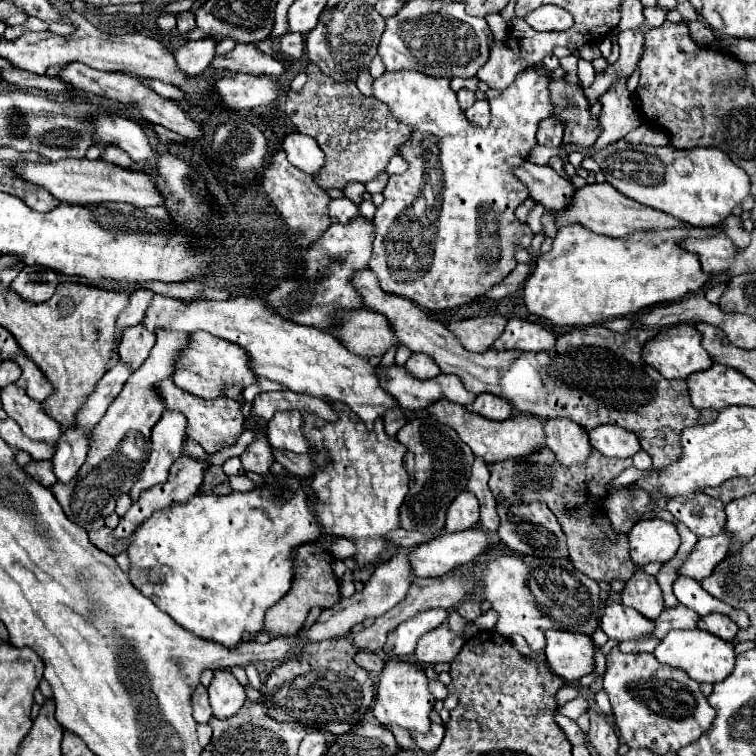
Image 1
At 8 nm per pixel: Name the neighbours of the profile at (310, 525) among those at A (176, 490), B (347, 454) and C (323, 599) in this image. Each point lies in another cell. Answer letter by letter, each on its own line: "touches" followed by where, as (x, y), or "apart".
A: touches (157, 511)
B: touches (318, 522)
C: touches (291, 580)

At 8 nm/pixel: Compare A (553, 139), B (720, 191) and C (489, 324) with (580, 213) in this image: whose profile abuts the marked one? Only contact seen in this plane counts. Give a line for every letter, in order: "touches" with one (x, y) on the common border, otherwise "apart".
A: apart
B: touches (647, 205)
C: apart

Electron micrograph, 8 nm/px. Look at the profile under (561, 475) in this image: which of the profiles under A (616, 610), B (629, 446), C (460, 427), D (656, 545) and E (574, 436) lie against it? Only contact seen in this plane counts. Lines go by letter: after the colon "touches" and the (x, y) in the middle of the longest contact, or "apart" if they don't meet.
A: apart
B: touches (608, 456)
C: touches (518, 458)
D: touches (628, 551)
E: touches (563, 465)

